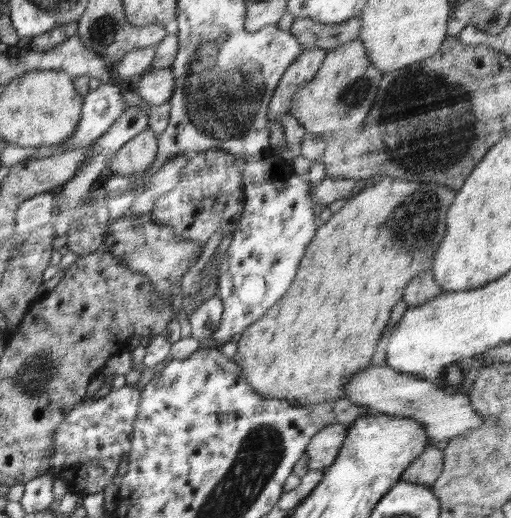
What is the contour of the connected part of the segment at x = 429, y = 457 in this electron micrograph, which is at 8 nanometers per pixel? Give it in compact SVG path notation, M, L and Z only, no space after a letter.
M431 445L425 449L404 471L400 480L431 486L442 473L444 454L442 445Z

